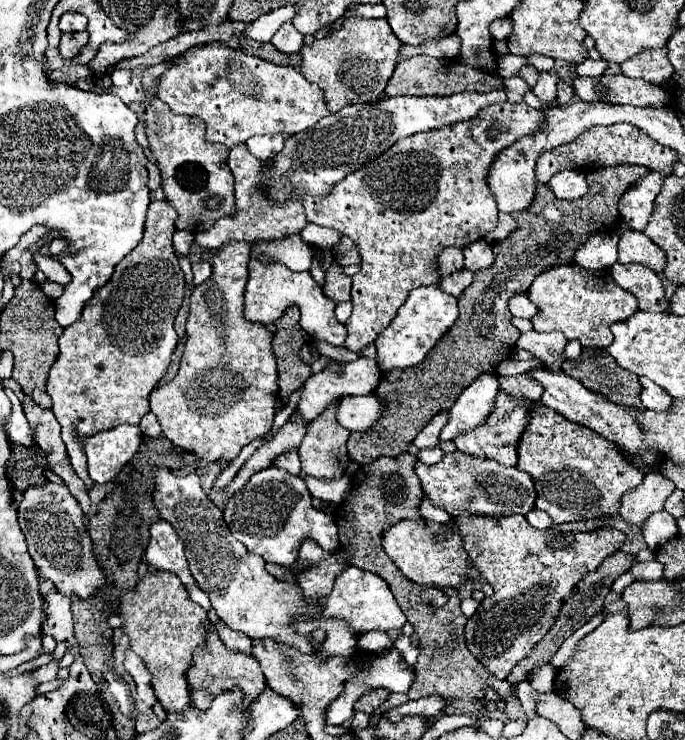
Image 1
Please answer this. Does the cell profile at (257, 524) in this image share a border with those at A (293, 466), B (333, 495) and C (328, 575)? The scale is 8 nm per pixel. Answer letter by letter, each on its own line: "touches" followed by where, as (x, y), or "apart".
A: touches (286, 470)
B: touches (307, 488)
C: touches (317, 543)

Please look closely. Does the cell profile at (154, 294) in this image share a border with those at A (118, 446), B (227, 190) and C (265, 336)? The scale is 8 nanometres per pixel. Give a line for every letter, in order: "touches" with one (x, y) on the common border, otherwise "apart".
A: touches (92, 435)
B: touches (175, 211)
C: touches (148, 399)

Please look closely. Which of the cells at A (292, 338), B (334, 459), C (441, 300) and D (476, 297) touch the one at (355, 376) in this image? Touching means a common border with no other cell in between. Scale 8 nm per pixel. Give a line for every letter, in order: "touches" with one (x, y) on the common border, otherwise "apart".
A: touches (307, 379)
B: touches (324, 409)
C: touches (378, 365)
D: touches (378, 383)

